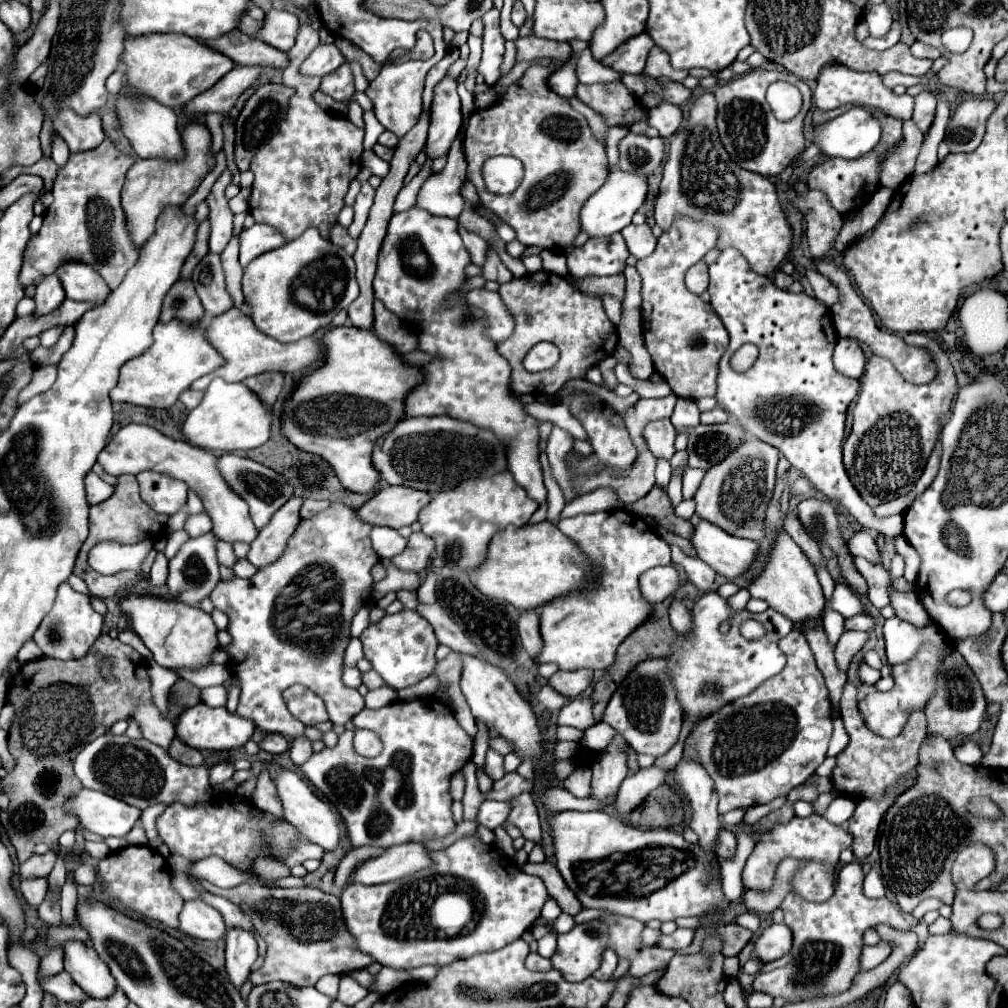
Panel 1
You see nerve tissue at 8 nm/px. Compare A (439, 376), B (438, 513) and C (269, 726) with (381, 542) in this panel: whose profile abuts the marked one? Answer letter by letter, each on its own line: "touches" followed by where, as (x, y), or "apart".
A: apart
B: apart
C: touches (372, 546)

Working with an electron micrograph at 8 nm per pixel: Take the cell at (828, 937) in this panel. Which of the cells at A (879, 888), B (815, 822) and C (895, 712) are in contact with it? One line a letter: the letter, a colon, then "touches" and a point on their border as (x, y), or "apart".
A: touches (868, 896)
B: touches (818, 902)
C: apart

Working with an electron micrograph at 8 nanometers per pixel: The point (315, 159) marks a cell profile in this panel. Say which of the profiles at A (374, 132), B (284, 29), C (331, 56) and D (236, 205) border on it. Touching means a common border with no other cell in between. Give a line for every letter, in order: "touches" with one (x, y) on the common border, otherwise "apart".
A: touches (363, 139)
B: touches (295, 37)
C: touches (304, 60)
D: touches (248, 199)

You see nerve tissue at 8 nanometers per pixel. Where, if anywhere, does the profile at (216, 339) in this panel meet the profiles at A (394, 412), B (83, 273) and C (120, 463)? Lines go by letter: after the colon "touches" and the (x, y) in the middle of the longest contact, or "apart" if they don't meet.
A: touches (321, 361)
B: apart
C: apart

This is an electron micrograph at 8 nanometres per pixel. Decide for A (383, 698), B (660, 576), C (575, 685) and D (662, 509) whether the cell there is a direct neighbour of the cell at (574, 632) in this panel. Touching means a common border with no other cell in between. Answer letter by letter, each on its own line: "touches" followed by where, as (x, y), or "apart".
A: apart
B: touches (644, 572)
C: touches (578, 669)
D: touches (634, 513)

